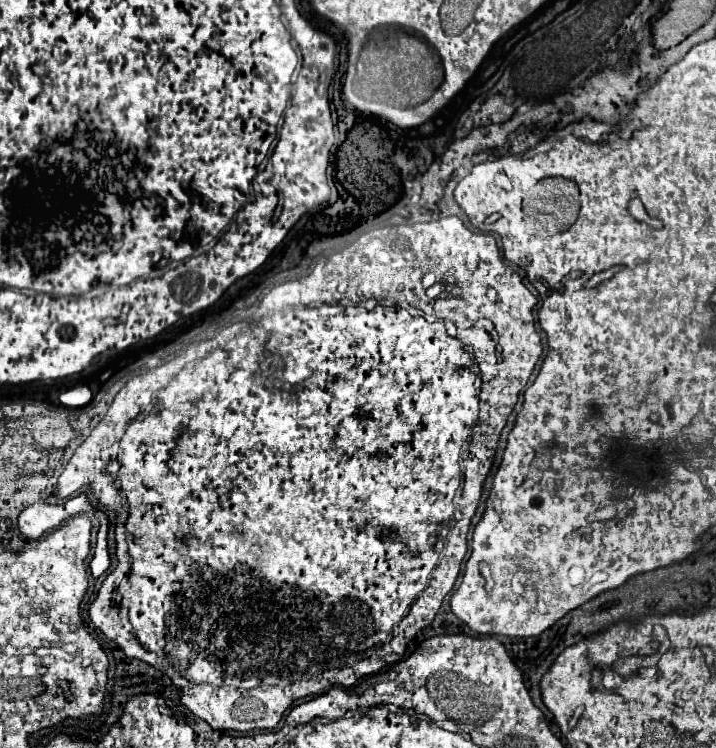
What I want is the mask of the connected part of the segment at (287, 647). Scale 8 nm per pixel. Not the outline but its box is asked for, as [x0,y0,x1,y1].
[59,216,543,732]

